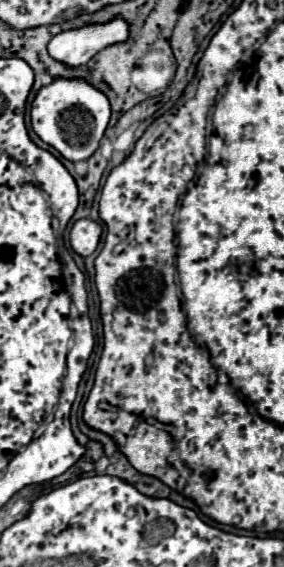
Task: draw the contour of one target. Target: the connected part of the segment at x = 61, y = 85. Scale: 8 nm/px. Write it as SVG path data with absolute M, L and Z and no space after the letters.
M54 78L42 86L30 108L34 132L52 148L56 148L66 160L88 160L98 148L104 130L110 122L110 102L104 92L94 88L84 78Z

